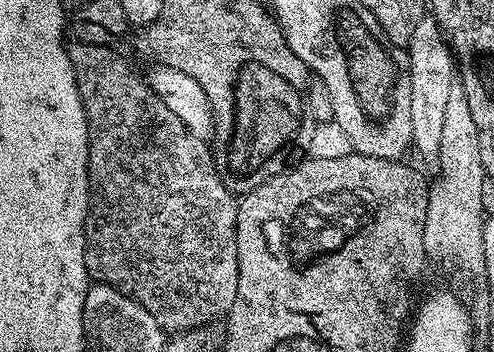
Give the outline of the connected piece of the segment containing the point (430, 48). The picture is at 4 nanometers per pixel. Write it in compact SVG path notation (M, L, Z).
M433 16L418 19L408 47L410 75L412 76L412 143L424 157L433 159L440 148L440 135L444 132L444 112L448 105L448 92L456 84L456 58L451 43Z

